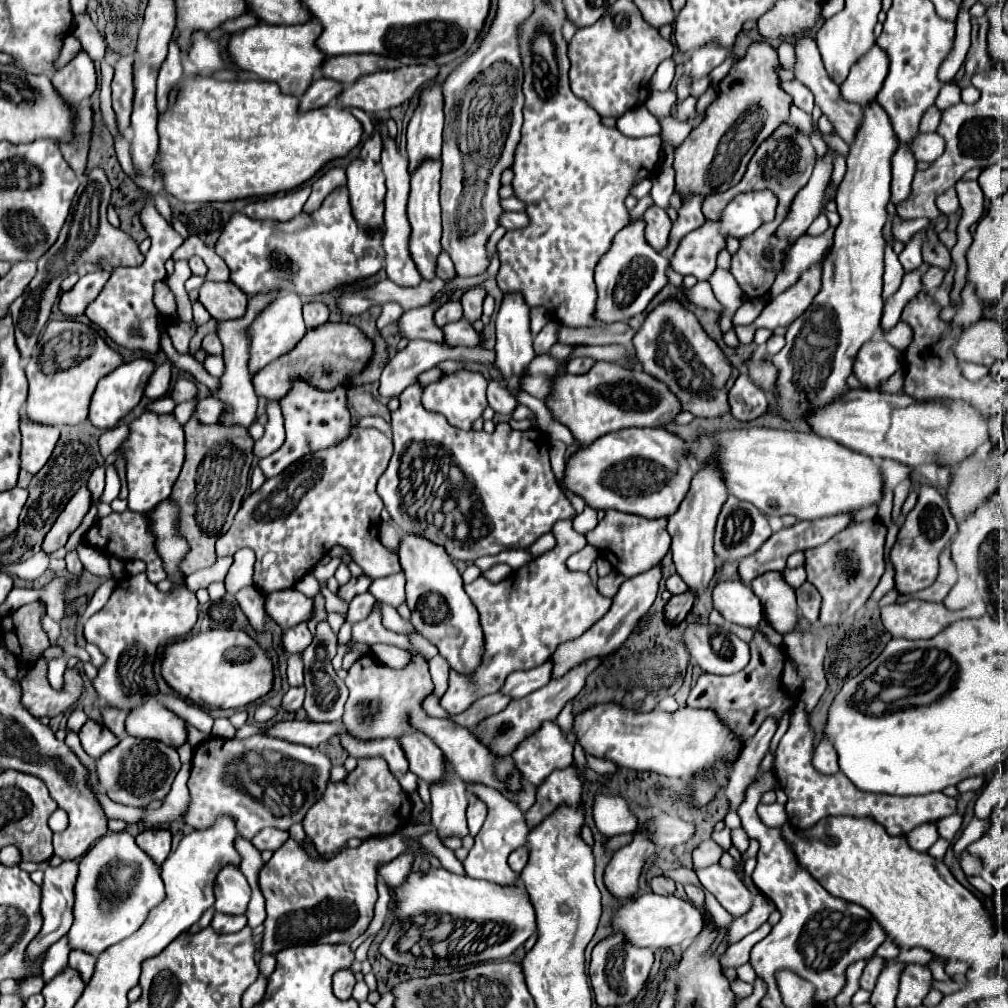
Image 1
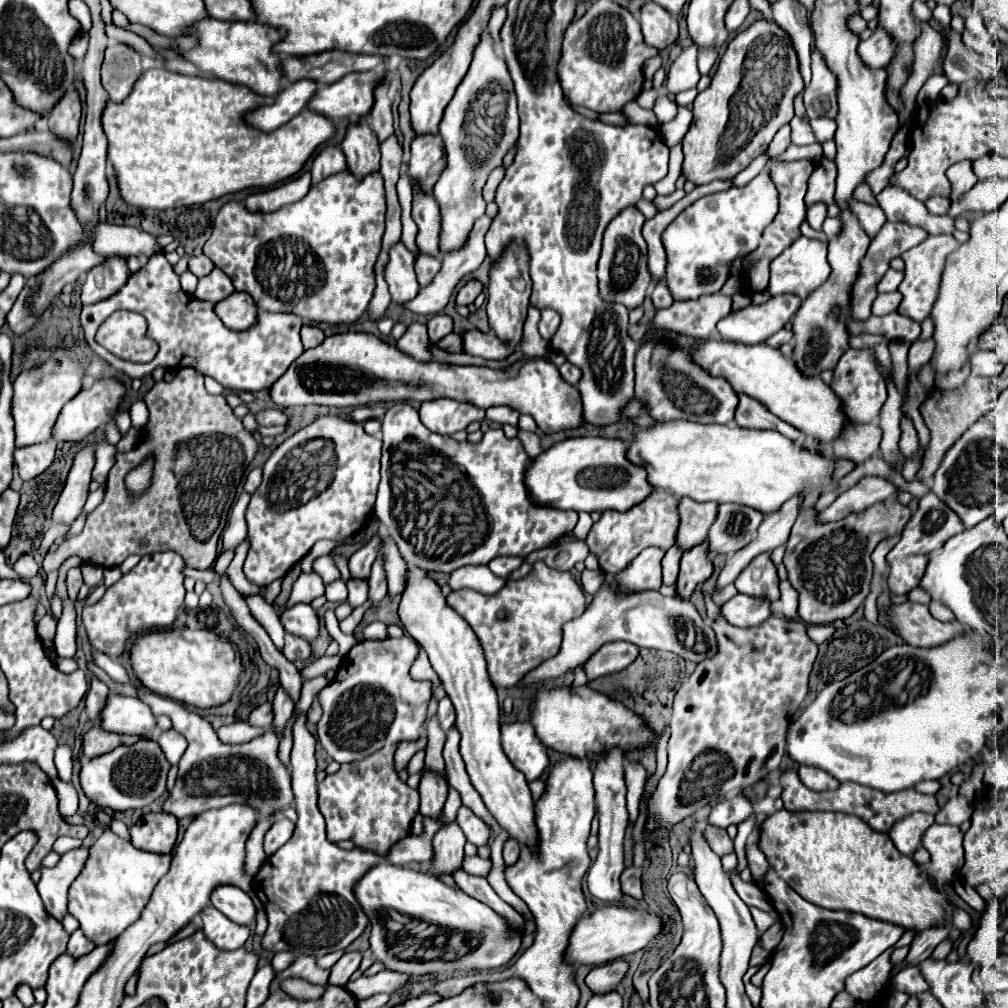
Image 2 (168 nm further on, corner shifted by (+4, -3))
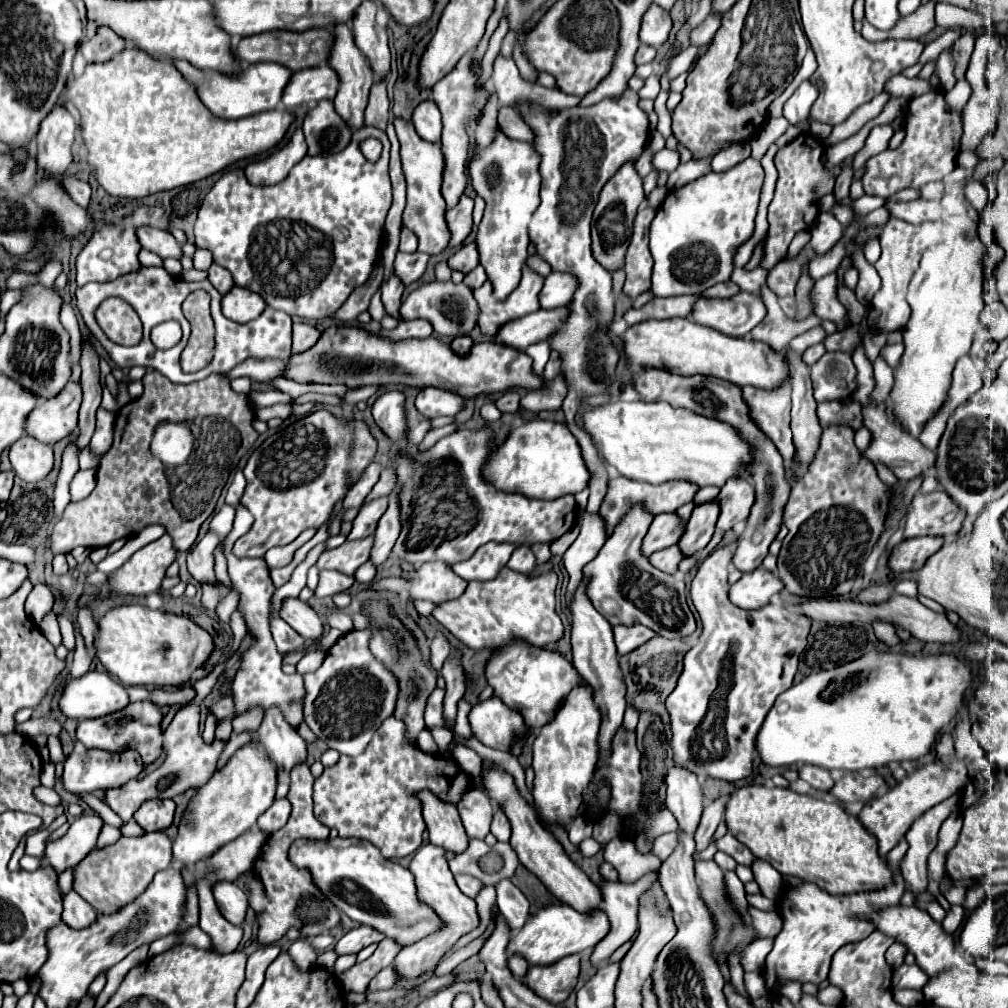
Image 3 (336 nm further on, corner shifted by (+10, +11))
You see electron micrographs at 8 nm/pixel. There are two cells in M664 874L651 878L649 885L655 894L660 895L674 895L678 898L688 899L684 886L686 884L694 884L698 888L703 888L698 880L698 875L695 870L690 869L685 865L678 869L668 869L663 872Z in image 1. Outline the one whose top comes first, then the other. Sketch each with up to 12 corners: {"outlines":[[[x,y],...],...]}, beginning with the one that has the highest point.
{"outlines":[[[685,865],[663,872],[676,882],[674,896],[688,899],[684,886],[694,884],[703,888],[695,870]],[[664,875],[651,878],[655,894],[674,895],[677,888],[672,878]]]}

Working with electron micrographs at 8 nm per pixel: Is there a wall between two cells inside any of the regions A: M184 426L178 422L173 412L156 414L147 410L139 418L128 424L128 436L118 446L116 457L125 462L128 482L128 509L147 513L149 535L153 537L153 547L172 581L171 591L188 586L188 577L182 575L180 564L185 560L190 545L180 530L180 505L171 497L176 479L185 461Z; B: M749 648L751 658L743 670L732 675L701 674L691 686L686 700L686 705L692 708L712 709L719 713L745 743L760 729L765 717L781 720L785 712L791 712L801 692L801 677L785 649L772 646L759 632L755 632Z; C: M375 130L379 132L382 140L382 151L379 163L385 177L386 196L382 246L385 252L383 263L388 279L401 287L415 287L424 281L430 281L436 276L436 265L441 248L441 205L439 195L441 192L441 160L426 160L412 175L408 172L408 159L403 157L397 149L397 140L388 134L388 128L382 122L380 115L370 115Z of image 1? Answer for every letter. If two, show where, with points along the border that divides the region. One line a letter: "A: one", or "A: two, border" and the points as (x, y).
A: two, border (170, 497), (168, 496), (146, 512)
B: one
C: two, border (411, 175), (406, 203), (409, 229), (407, 252), (422, 278)

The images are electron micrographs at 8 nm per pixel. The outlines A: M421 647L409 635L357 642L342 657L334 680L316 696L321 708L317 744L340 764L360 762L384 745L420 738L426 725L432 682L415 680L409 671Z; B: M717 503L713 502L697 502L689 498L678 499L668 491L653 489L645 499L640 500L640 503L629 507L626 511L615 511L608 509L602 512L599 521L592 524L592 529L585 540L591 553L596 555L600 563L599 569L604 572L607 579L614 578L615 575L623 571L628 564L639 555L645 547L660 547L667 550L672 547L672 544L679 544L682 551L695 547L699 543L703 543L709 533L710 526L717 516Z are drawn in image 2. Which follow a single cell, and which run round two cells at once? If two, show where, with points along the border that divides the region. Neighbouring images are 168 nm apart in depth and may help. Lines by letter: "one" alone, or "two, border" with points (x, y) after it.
A: one
B: two, border (681, 499), (678, 504), (679, 524), (676, 531), (676, 543)

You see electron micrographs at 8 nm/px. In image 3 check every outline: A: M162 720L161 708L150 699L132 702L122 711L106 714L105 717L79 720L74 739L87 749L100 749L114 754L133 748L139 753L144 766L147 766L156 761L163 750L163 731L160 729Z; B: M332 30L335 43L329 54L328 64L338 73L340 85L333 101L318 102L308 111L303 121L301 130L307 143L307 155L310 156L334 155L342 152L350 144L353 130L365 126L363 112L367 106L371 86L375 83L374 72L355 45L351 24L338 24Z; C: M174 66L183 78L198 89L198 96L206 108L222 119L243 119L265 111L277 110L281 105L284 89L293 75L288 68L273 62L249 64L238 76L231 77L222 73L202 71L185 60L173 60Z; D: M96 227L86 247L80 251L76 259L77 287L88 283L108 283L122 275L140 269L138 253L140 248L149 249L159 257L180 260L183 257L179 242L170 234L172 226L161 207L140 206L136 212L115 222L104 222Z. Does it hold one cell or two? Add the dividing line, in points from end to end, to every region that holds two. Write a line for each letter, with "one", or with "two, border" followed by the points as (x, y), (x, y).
A: one
B: two, border (333, 101), (335, 112), (352, 130)
C: one
D: two, border (168, 230), (155, 225), (141, 224), (134, 231), (137, 242), (141, 247)

